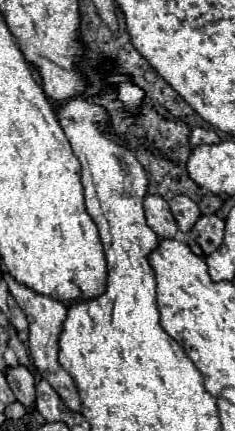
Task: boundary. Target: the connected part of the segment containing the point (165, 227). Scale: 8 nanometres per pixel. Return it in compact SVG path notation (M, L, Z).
M149 194L143 202L145 206L145 218L147 224L153 228L153 232L159 238L175 238L177 234L177 222L169 210L169 204L159 194Z

